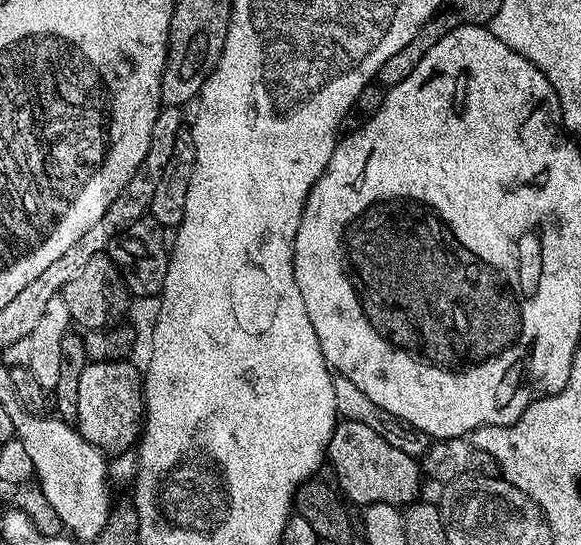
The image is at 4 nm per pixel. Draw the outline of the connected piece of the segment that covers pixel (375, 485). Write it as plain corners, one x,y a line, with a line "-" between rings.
340,419
336,423
327,447
329,468
335,471
334,483
338,491
352,505
366,506
373,503
391,503
410,506
416,503
421,481
421,464
416,457
405,454
397,446
389,446
377,430
361,426
361,422

